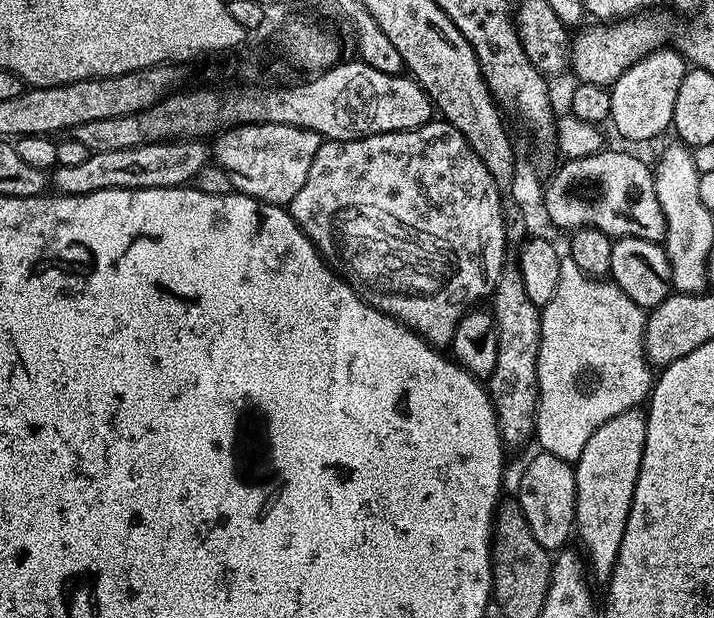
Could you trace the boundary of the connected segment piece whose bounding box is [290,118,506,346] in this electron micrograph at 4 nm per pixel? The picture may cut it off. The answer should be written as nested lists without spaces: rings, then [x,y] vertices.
[[[433,118],[421,128],[411,128],[405,132],[387,132],[363,136],[361,140],[324,140],[320,149],[314,154],[314,162],[310,162],[310,174],[306,174],[306,182],[302,182],[302,190],[294,194],[290,211],[296,225],[312,239],[316,251],[323,254],[327,249],[328,224],[330,214],[344,204],[354,204],[354,212],[342,218],[330,230],[354,230],[354,234],[370,234],[372,228],[362,228],[358,222],[366,222],[370,226],[380,226],[384,218],[378,216],[378,209],[392,214],[394,219],[394,242],[420,242],[426,252],[432,254],[432,264],[450,264],[450,276],[456,276],[455,283],[446,286],[446,290],[427,296],[378,296],[374,306],[385,315],[392,317],[400,325],[420,336],[432,346],[451,345],[455,338],[456,327],[470,310],[493,287],[494,281],[500,277],[506,257],[504,248],[504,214],[500,208],[500,188],[496,179],[486,170],[482,158],[474,154],[474,150],[466,142],[466,138],[454,125],[440,118]]]

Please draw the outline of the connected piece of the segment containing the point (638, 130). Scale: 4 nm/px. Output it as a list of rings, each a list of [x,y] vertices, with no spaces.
[[[653,50],[649,56],[643,56],[634,66],[630,66],[610,85],[612,101],[610,102],[610,124],[616,127],[620,136],[628,140],[652,140],[664,131],[672,128],[674,118],[674,101],[678,98],[678,86],[682,86],[682,78],[686,71],[686,61],[679,51],[670,52]]]

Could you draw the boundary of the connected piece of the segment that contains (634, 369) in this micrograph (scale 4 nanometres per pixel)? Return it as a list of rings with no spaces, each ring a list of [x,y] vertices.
[[[571,258],[561,259],[558,290],[554,290],[554,298],[543,305],[540,313],[540,353],[536,367],[540,403],[536,406],[536,422],[541,429],[570,427],[572,407],[599,384],[612,384],[621,379],[615,406],[620,410],[637,407],[649,399],[654,387],[654,372],[643,348],[645,319],[645,309],[639,308],[618,285],[582,271],[578,262]]]

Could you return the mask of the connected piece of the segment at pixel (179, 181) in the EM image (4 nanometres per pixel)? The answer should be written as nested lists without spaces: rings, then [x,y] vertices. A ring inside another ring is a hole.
[[[185,138],[159,144],[139,144],[137,148],[93,152],[78,166],[51,169],[50,184],[61,196],[85,196],[115,188],[179,188],[187,185],[204,168],[208,152],[201,141]]]

